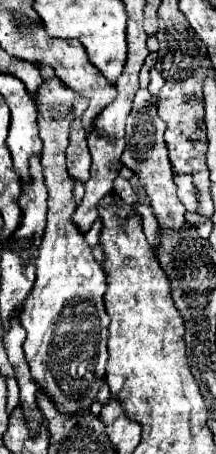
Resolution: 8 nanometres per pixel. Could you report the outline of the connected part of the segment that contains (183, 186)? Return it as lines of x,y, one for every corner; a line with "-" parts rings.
175,175
175,185
177,185
177,197
185,205
185,209
187,211
195,211
199,201
195,199
195,193
193,193
191,175

